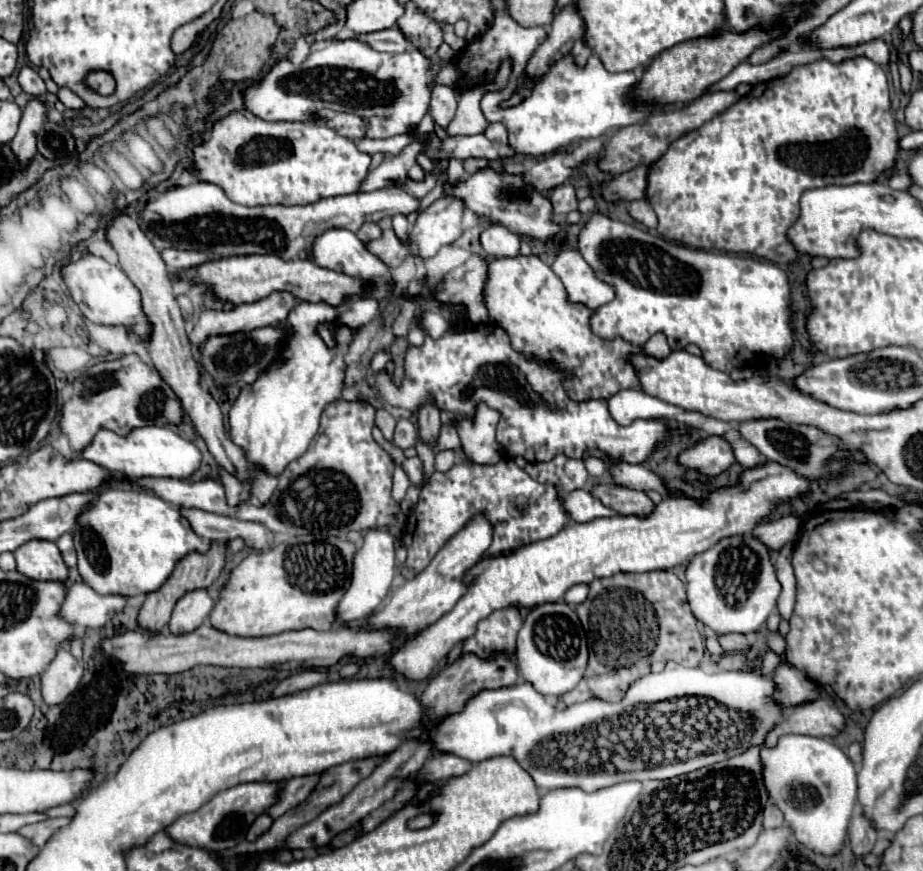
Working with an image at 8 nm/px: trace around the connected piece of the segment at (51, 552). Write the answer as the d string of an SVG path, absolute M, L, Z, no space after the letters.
M28 541L14 551L16 571L32 581L68 581L68 567L52 541Z

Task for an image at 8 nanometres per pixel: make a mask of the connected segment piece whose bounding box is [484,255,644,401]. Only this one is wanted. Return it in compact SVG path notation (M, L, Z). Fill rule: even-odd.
M518 255L514 259L490 259L484 297L490 321L508 333L518 353L564 373L564 389L572 401L610 399L622 389L640 387L630 357L644 355L644 349L622 337L596 337L590 329L594 309L568 301L560 277L538 257Z

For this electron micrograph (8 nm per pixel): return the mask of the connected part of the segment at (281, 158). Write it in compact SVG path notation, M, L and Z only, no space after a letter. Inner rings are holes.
M232 113L226 119L214 123L212 137L194 149L194 169L202 181L220 185L224 193L242 205L306 205L324 197L358 193L360 185L370 173L372 155L358 151L356 143L338 135L328 125L312 125L310 121L262 121L248 119L242 113Z

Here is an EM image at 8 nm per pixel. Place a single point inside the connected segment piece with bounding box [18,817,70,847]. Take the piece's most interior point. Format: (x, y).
(39, 833)

